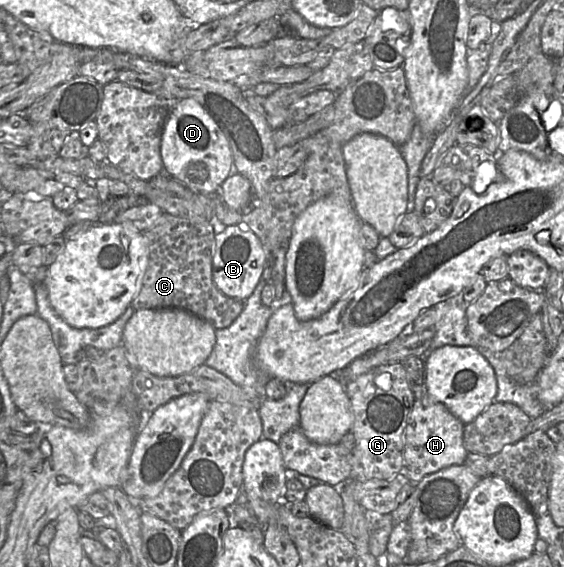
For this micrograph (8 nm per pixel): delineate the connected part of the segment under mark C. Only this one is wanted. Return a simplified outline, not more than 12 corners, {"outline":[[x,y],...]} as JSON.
{"outline":[[167,212],[147,230],[131,306],[230,326],[244,301],[212,277],[215,232]]}

